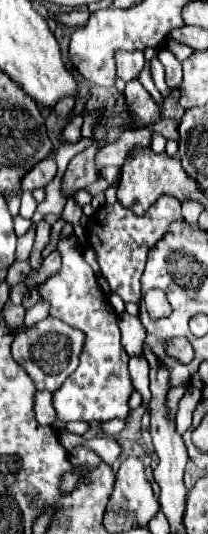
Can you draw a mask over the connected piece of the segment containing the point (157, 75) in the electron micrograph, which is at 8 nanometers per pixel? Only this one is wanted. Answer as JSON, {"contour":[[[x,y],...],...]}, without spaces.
{"contour":[[[154,60],[154,62],[150,62],[150,72],[152,72],[152,80],[154,80],[156,88],[160,90],[160,94],[168,96],[170,88],[166,86],[166,80],[164,80],[164,66],[158,60]]]}

